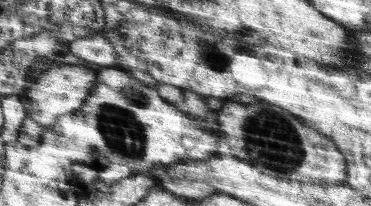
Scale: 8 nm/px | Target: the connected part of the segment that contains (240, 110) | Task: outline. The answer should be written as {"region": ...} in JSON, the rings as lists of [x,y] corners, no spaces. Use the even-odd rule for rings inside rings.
{"region":[[[266,101],[256,104],[230,102],[222,108],[218,111],[217,118],[223,137],[230,144],[231,155],[252,162],[270,175],[285,176],[294,181],[326,185],[348,182],[349,162],[345,160],[339,146],[329,136],[308,126],[290,110]]]}

